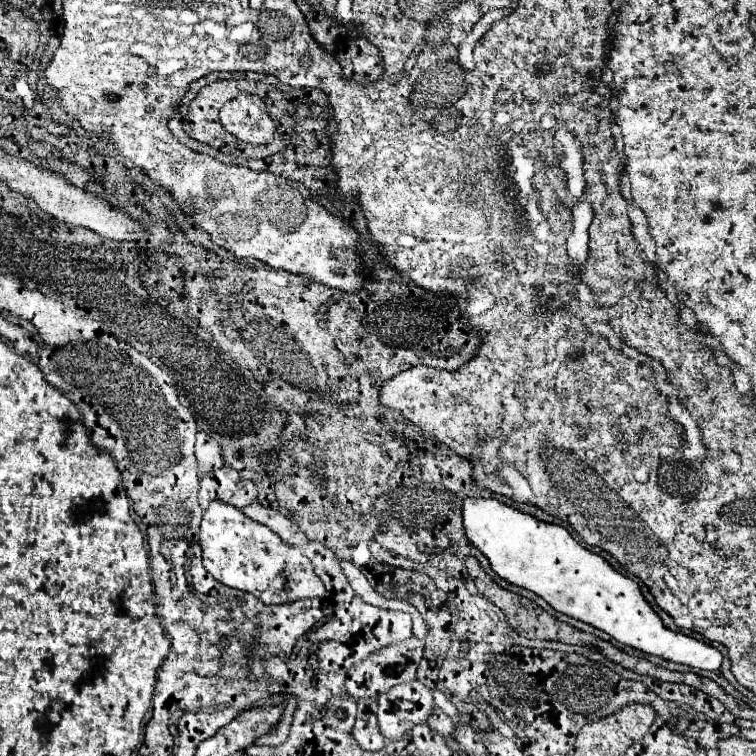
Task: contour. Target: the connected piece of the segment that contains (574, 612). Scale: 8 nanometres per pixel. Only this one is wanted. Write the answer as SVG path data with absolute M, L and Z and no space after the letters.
M467 498L463 502L463 524L471 544L487 556L499 578L535 592L555 612L591 624L617 642L645 654L661 656L699 670L717 672L721 668L723 656L717 648L683 632L665 628L661 618L643 598L639 586L613 570L605 558L583 548L563 526L541 522L495 498Z

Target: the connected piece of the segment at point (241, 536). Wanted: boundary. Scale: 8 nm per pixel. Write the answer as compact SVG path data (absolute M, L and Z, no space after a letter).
M215 500L205 510L199 544L203 550L203 566L215 580L229 588L251 592L265 604L287 604L325 594L323 582L313 572L313 564L301 554L301 550L283 544L283 540L267 526L247 520L241 510L225 502Z

